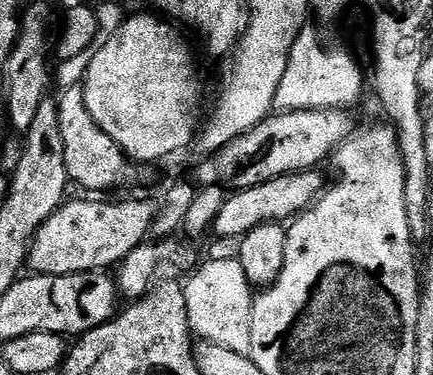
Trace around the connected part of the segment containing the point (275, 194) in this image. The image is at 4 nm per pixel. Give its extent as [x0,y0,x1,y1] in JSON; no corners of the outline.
[211,169,327,241]

